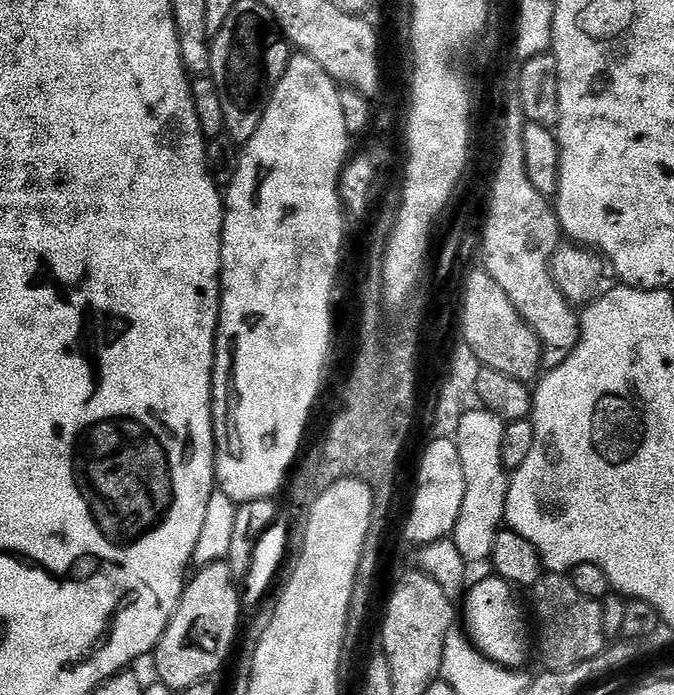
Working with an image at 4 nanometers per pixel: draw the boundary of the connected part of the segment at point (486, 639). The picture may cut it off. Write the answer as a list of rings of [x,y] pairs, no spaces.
[[[492,574],[489,575],[489,580],[480,580],[476,585],[473,586],[472,589],[468,592],[468,601],[465,602],[464,608],[462,604],[462,620],[465,620],[468,623],[468,628],[466,627],[467,635],[470,637],[473,644],[476,645],[476,648],[483,654],[484,656],[489,656],[492,661],[496,664],[501,664],[504,668],[511,668],[513,670],[523,669],[525,666],[524,663],[528,660],[528,628],[530,632],[530,624],[524,621],[524,612],[520,609],[520,604],[516,601],[516,595],[518,595],[517,589],[513,587],[513,585],[507,584],[504,580],[501,580],[499,576]]]

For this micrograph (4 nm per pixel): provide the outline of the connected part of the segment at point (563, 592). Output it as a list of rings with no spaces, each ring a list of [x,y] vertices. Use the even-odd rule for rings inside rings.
[[[545,574],[541,576],[536,587],[531,589],[530,596],[532,596],[532,608],[536,611],[534,628],[535,631],[536,628],[540,631],[540,656],[548,663],[545,665],[549,669],[573,668],[604,651],[606,637],[604,634],[604,623],[602,622],[604,609],[601,601],[586,598],[586,594],[581,594],[567,575]]]

